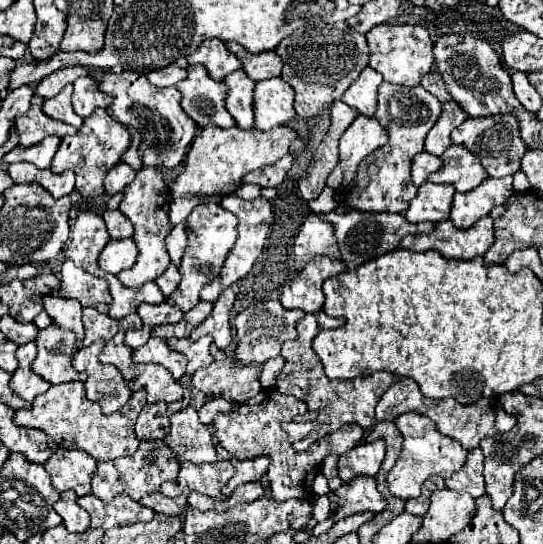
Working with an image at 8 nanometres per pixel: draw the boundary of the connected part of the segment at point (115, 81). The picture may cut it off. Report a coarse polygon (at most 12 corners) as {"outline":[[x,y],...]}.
{"outline":[[105,74],[113,116],[143,136],[143,166],[177,168],[197,124],[175,86]]}

